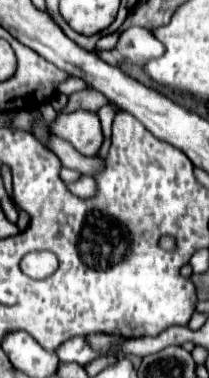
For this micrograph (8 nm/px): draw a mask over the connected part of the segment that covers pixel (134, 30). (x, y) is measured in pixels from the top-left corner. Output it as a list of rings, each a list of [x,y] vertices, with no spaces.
[[[132,26],[124,30],[118,38],[116,50],[122,54],[124,60],[138,66],[146,64],[152,58],[162,56],[162,44],[150,34],[150,30],[140,26]]]

